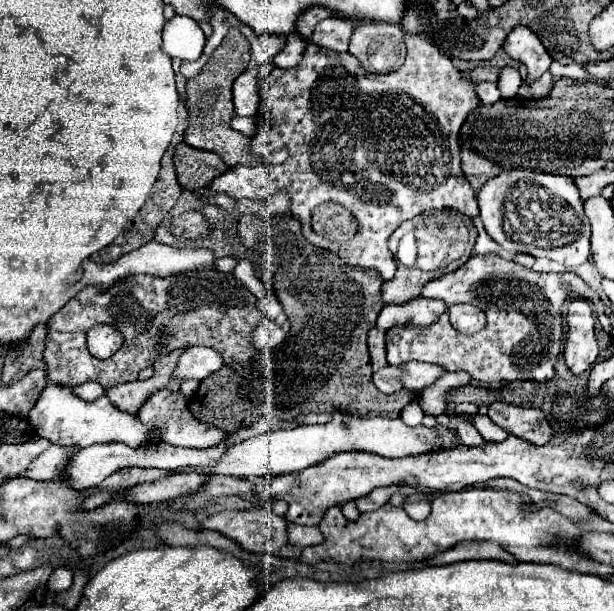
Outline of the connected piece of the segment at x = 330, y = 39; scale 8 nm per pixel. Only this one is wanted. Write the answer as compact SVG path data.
M327 17L315 25L311 43L315 43L317 47L323 47L323 49L329 49L329 51L343 53L343 51L347 51L351 33L353 33L353 29L349 27L349 23L337 19L337 17Z

